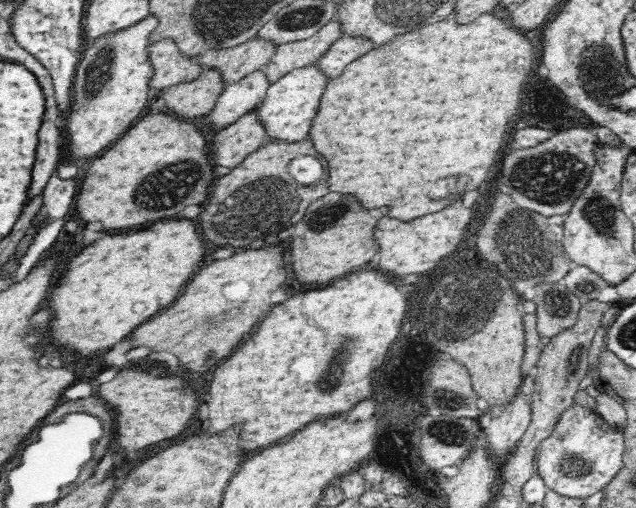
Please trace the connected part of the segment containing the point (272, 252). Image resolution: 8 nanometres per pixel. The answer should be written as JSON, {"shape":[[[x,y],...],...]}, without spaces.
{"shape":[[[264,237],[255,238],[251,243],[249,251],[241,251],[235,253],[233,257],[225,257],[225,259],[217,259],[213,263],[209,263],[205,269],[201,269],[195,279],[191,281],[191,285],[187,285],[187,289],[181,293],[181,297],[175,301],[175,305],[171,305],[169,309],[161,311],[159,315],[155,315],[151,321],[143,323],[133,335],[137,339],[139,345],[151,345],[153,349],[164,349],[171,353],[173,360],[181,359],[182,365],[186,369],[199,369],[201,361],[205,359],[207,351],[217,347],[221,353],[219,355],[229,355],[239,341],[255,327],[255,323],[259,321],[259,317],[271,307],[271,293],[291,283],[292,278],[289,273],[289,263],[287,263],[287,251],[283,245],[266,245],[263,249],[259,249],[264,244]]]}

